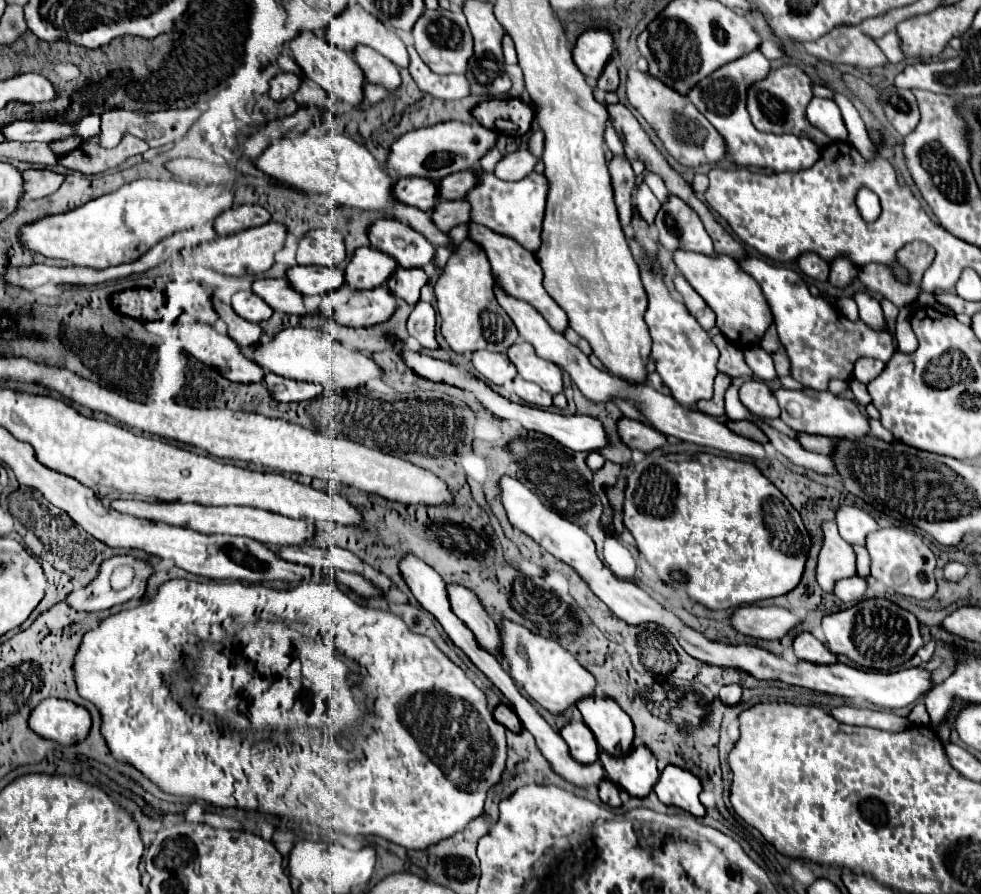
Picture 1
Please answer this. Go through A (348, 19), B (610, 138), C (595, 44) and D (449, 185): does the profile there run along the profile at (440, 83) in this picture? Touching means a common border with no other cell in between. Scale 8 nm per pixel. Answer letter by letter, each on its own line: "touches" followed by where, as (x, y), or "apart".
A: touches (403, 41)
B: apart
C: apart
D: apart

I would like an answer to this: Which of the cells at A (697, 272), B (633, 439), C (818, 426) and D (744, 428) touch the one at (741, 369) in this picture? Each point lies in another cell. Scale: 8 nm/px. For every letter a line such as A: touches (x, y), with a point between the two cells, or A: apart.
A: touches (731, 341)
B: apart
C: apart
D: apart

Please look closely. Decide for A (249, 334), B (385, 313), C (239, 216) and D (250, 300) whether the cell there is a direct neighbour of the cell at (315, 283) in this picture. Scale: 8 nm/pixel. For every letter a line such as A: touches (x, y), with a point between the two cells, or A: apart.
A: apart
B: touches (333, 290)
C: apart
D: apart

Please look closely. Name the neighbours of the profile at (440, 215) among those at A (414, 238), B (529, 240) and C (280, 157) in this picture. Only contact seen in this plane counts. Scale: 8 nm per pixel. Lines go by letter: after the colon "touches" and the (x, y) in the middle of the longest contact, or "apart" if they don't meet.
A: apart
B: touches (470, 209)
C: touches (435, 224)

